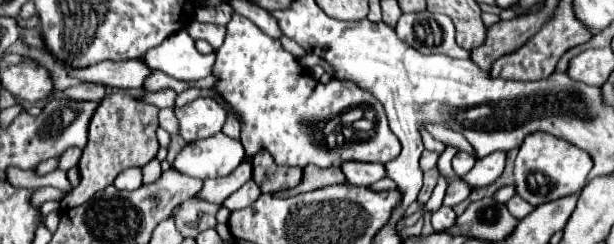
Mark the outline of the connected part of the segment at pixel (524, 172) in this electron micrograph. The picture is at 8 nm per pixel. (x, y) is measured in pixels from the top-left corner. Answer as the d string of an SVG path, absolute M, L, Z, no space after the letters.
M533 132L523 140L519 154L515 158L515 172L513 172L515 188L525 202L539 206L583 190L583 186L587 184L587 174L591 166L593 166L591 156L585 150L577 148L575 144L545 132Z

